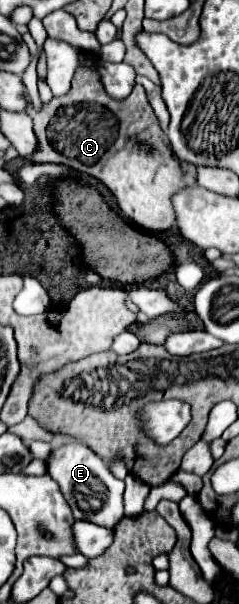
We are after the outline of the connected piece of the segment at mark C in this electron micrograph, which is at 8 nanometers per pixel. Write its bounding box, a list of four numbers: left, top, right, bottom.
[25,66,195,232]

